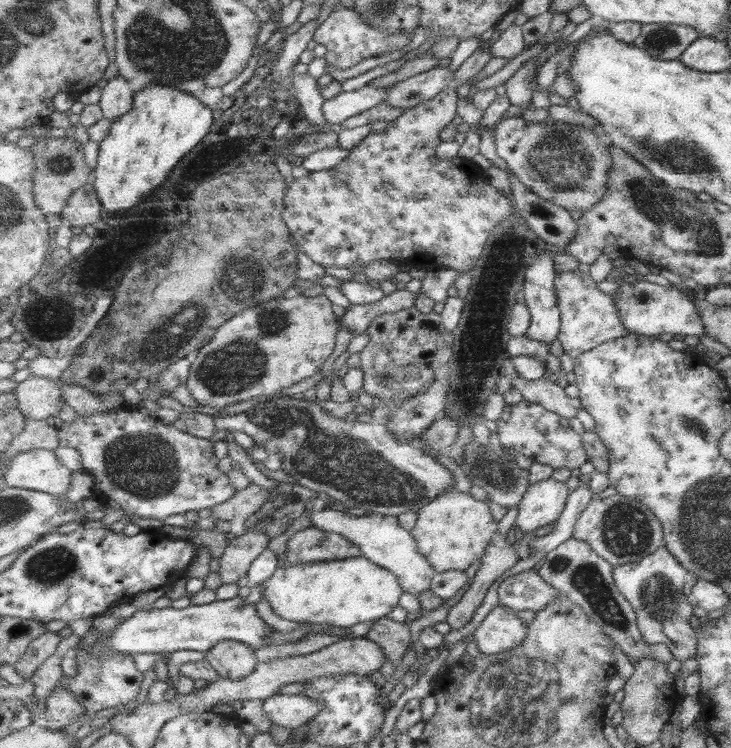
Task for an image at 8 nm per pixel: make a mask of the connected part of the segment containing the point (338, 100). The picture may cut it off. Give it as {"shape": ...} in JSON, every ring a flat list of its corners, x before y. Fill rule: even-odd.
{"shape":[[368,85,359,90,353,90,353,92,341,92,325,102,323,111,326,120,340,126,352,116,378,106,385,99,386,92,388,88,374,88]]}

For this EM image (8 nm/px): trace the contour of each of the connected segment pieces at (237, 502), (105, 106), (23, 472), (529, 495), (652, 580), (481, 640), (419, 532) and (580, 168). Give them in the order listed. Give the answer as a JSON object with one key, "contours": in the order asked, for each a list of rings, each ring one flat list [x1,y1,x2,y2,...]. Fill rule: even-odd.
{"contours":[[[250,483,244,489,237,491,226,503,211,508,211,517,231,521,237,516,249,518,253,516,267,500,271,498,269,489]],[[120,74,107,81,99,103,106,119,113,122,130,112,134,104,134,94,130,81]],[[41,448,11,457,4,478,7,486,35,489,61,497,71,489,73,471,59,460,54,450]],[[551,477,529,484,519,501,519,506,517,506,518,515,515,521,516,526,522,533,525,532,525,534,532,536,532,532,535,532,537,528,555,522,557,516,559,516,559,512,565,510,563,508,563,504,566,504,565,494,567,494,567,490,565,490,563,483,555,482]],[[664,547,633,563,612,568,612,580,622,598,631,606,641,640,649,645,665,644,679,662,691,660,695,654,696,631,687,622,694,604,682,592,689,574]],[[499,604,472,634,477,648,486,655,508,651,519,646,527,634,527,627,514,610]],[[453,489,437,496,425,508,421,508,411,535,417,544,417,551,427,558,436,573,453,570,467,570,473,562,482,559,492,537,499,528,489,504,475,500,468,492]],[[519,116,501,120,495,128,501,164,542,200,567,211,587,213,607,191,607,177,611,168,609,148,593,130,570,125,558,127,550,121,524,123]]]}

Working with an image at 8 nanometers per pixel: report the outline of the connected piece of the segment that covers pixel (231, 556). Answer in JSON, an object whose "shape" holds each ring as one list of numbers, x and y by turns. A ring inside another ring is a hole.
{"shape":[[251,529,226,546,220,558,219,576,224,584,235,584,248,577,252,564,269,546,271,538,261,529]]}

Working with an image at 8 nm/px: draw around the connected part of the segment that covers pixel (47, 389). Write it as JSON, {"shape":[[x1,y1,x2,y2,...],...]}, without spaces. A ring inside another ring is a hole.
{"shape":[[29,376,13,390,19,400,19,410,27,420,45,420,49,416,58,416,63,399,63,390,57,382,49,378]]}

